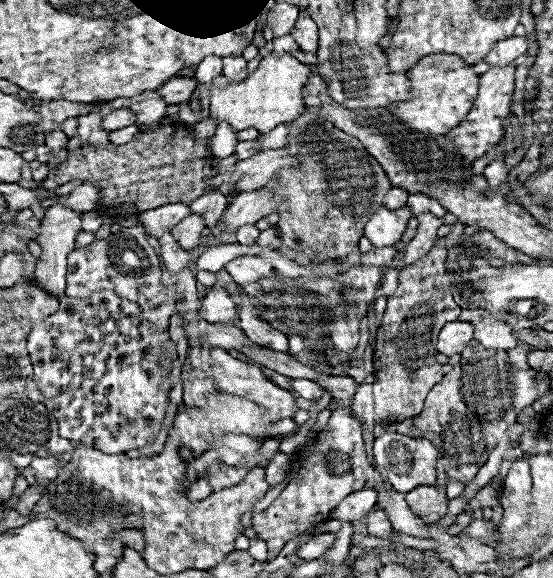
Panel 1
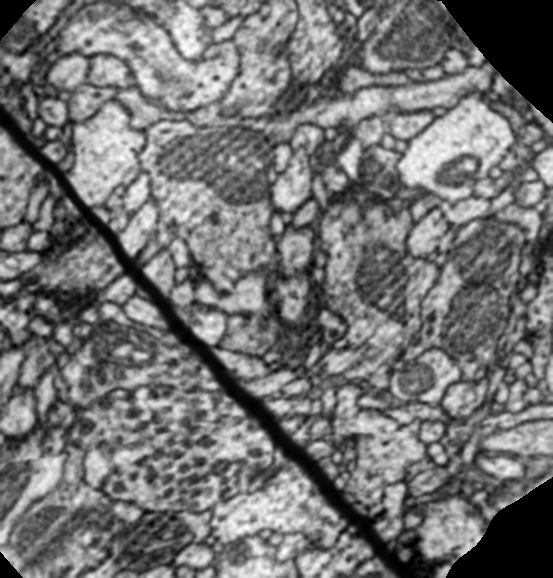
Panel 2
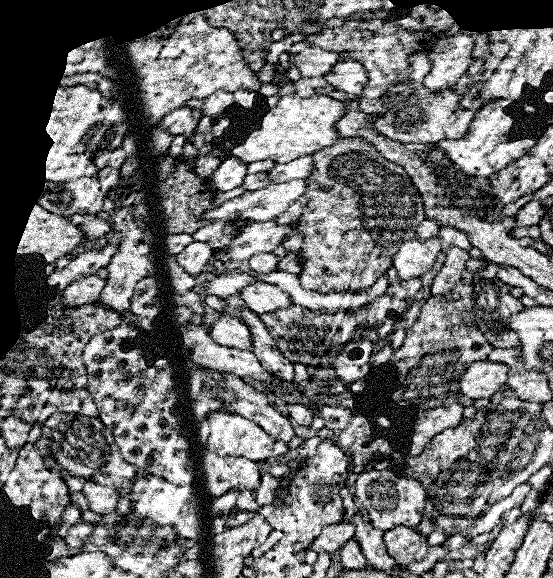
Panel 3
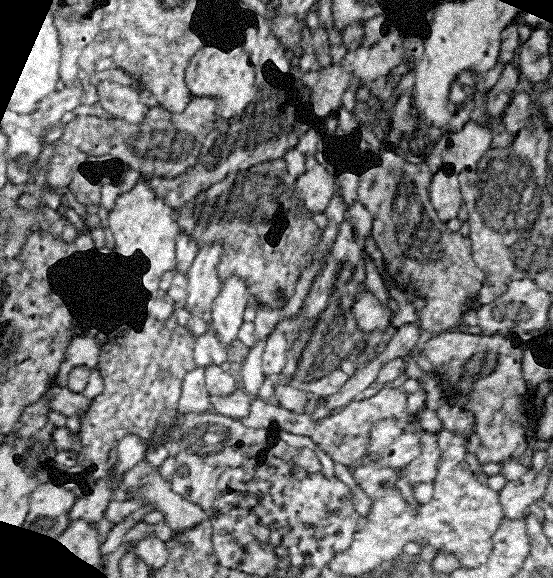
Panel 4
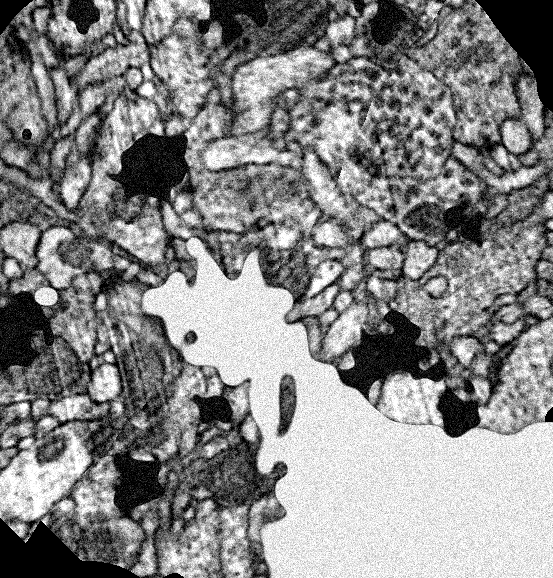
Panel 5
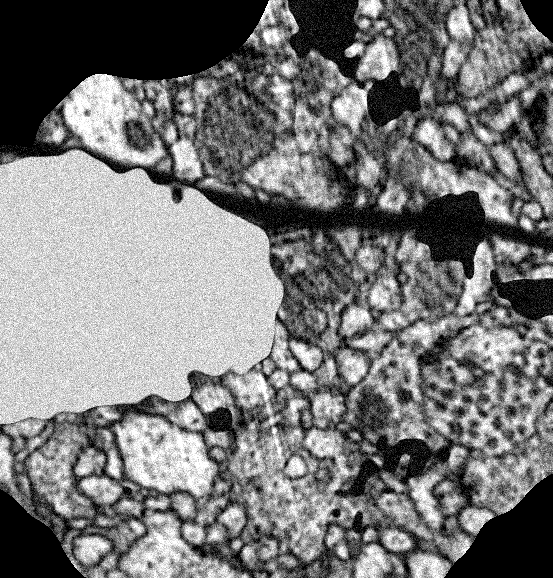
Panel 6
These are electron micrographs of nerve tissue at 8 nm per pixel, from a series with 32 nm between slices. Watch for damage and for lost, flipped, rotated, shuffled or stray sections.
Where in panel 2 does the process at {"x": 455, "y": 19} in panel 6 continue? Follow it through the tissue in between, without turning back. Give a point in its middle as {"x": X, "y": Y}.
{"x": 508, "y": 468}

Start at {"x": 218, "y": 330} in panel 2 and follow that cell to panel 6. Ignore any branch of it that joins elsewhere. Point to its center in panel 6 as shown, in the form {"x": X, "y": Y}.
{"x": 310, "y": 357}

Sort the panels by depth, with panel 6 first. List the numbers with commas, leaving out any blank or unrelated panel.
6, 5, 4, 1, 3, 2

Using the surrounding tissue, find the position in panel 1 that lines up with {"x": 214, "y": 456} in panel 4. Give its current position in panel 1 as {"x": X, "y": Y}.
{"x": 116, "y": 272}

